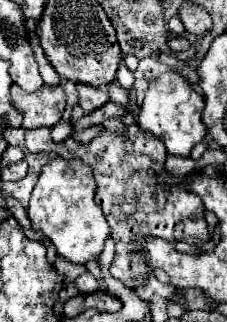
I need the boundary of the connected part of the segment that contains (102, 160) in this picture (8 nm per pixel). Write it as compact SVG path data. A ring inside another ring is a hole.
M116 81L108 85L110 101L124 105L126 113L120 117L124 123L124 131L108 133L104 137L96 137L90 145L80 145L72 137L62 143L54 143L50 137L50 129L42 127L27 129L25 132L25 146L31 153L50 151L62 159L78 157L86 165L92 167L96 177L96 201L102 205L106 221L112 229L110 237L116 243L116 257L112 261L112 277L120 279L126 287L134 289L140 281L146 281L150 275L150 267L144 263L142 253L142 239L146 235L162 237L168 241L186 241L190 245L202 245L208 241L208 225L204 221L204 205L200 197L182 189L183 177L172 177L164 171L166 161L166 147L152 137L152 133L144 133L134 119L134 109L130 107L130 89L124 89ZM154 173L162 175L164 183L169 189L160 189L154 183ZM144 277L144 279L142 279Z

